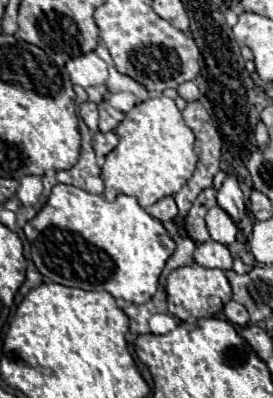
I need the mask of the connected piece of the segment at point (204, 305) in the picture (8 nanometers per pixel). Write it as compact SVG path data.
M199 264L183 266L173 270L167 276L167 308L169 314L173 314L179 320L199 320L199 318L211 318L223 310L223 306L231 300L231 286L227 276L221 270L203 268Z

